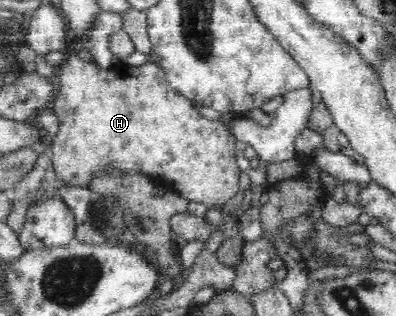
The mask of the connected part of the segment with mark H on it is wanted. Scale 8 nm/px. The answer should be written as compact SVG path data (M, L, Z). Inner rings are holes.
M79 52L77 54L72 54L72 56L68 56L68 59L65 59L60 66L57 67L55 80L57 86L56 90L53 92L53 112L58 117L59 127L55 137L51 141L53 151L52 164L54 167L54 173L57 178L60 178L60 180L63 180L66 183L87 187L89 180L96 173L101 173L106 167L112 165L112 168L118 167L118 169L142 171L142 173L148 175L163 188L174 189L178 194L183 195L189 201L206 201L206 203L210 205L210 208L215 208L216 205L219 205L218 202L225 203L238 193L240 184L239 176L242 172L237 165L236 143L232 143L234 137L229 134L227 128L225 128L220 121L213 121L204 117L192 105L192 101L190 99L176 92L176 89L170 85L170 81L166 78L165 72L160 64L147 61L142 66L134 67L119 62L113 67L105 69L90 59L85 52Z

